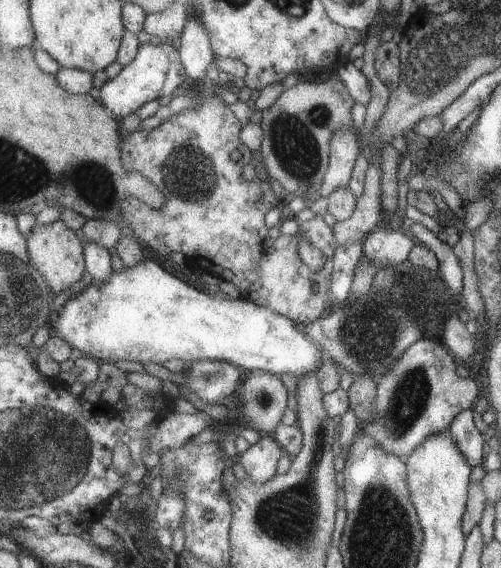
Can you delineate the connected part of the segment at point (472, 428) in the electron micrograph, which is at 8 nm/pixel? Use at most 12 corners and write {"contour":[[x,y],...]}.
{"contour":[[473,410],[462,411],[449,433],[470,468],[483,464],[485,441]]}

